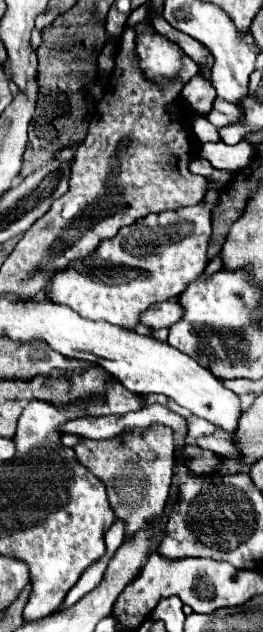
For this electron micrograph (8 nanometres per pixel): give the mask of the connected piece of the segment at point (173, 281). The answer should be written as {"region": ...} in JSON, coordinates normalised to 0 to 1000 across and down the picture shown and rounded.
{"region":[[[787,305],[787,318],[673,334],[574,337],[490,359],[468,359],[430,378],[392,378],[323,410],[217,426],[171,451],[186,476],[262,483],[308,502],[414,508],[430,514],[513,521],[529,498],[582,479],[673,470],[787,422],[787,388],[802,378],[802,334],[833,305]]]}

